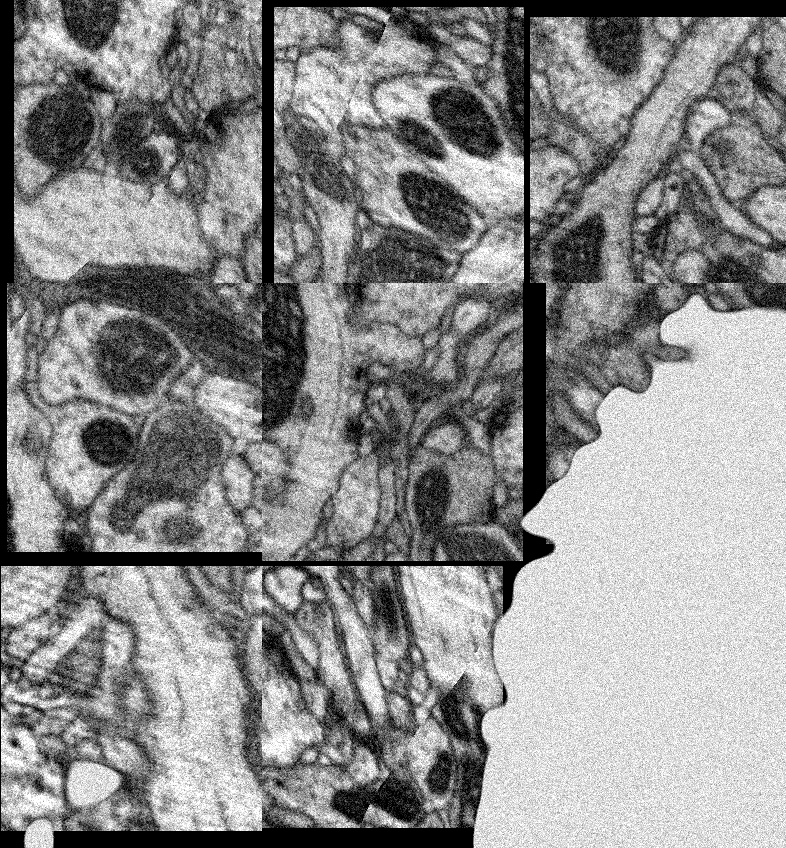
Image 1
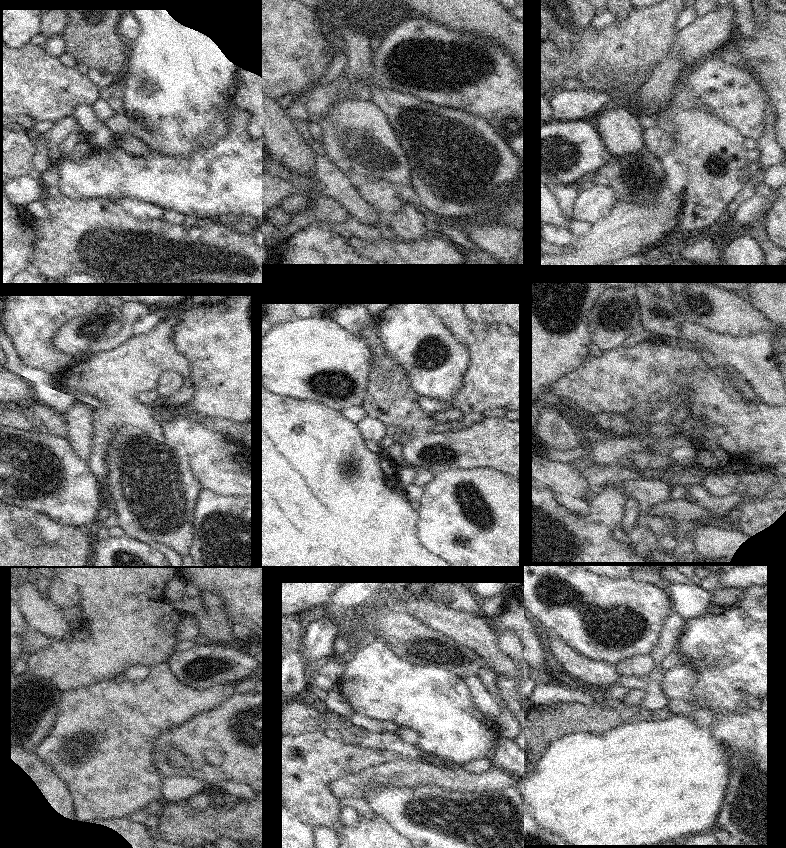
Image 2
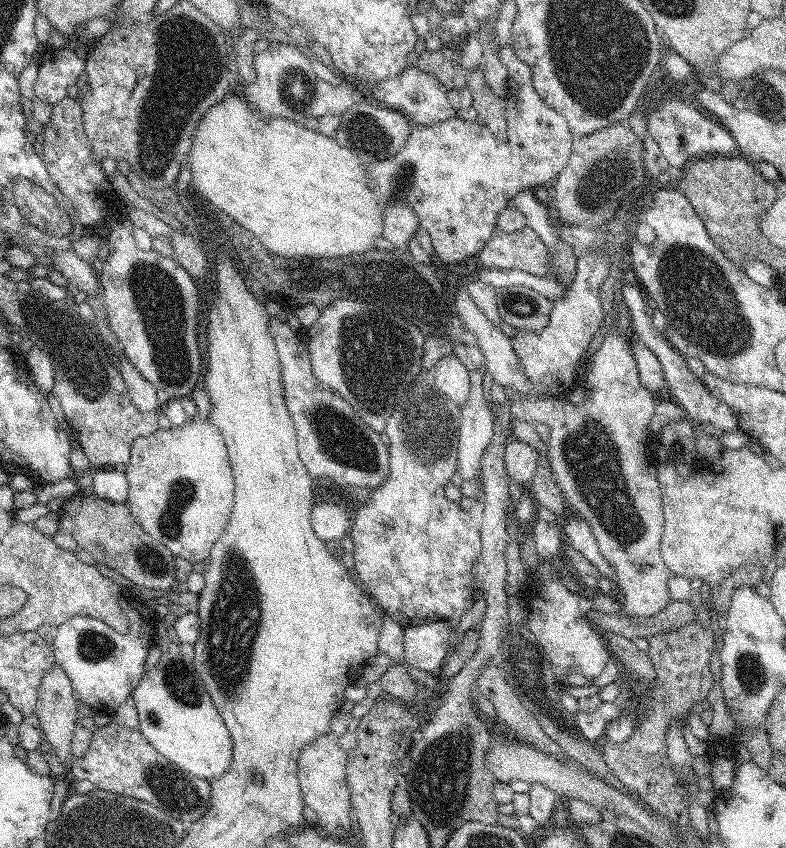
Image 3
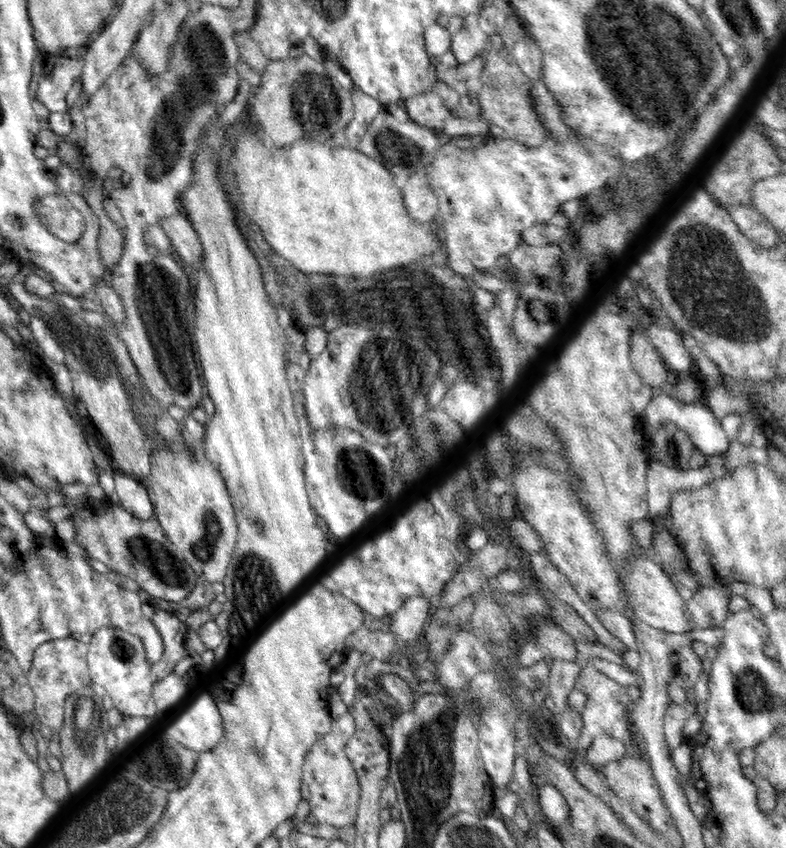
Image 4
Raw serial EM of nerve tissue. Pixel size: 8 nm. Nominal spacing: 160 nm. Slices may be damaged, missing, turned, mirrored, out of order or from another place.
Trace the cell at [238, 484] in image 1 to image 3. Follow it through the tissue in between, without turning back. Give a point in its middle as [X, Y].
[478, 422]

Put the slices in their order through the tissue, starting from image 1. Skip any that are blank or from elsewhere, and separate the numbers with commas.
1, 4, 3, 2

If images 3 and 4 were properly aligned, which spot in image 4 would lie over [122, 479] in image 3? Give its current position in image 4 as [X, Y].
[145, 491]

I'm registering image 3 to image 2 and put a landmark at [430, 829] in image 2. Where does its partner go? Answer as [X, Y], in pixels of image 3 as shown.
[636, 508]

